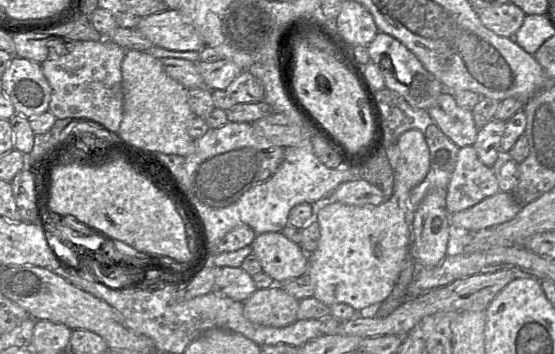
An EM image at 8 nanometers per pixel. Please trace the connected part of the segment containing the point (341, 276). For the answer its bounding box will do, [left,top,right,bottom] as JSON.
[308,129,430,314]

